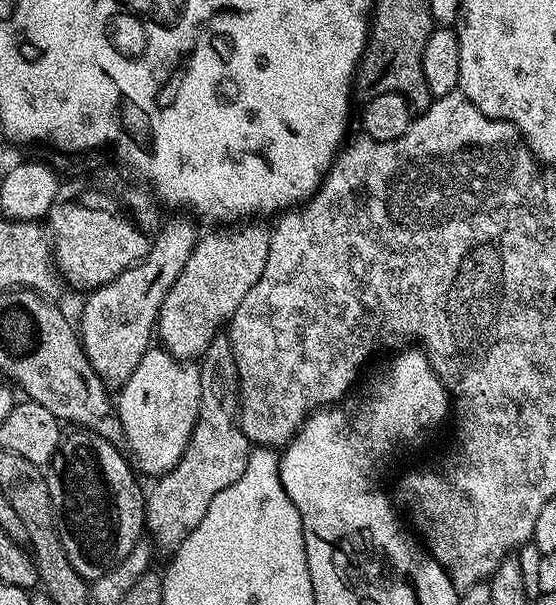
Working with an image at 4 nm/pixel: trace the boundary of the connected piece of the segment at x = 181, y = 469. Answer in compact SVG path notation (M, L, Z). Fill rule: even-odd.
M220 335L213 339L199 365L201 375L201 407L199 418L191 432L185 455L168 473L154 482L145 497L143 520L146 532L156 550L174 551L205 519L209 503L225 491L241 475L251 458L252 442L247 440L239 426L239 372L233 355L230 336Z

